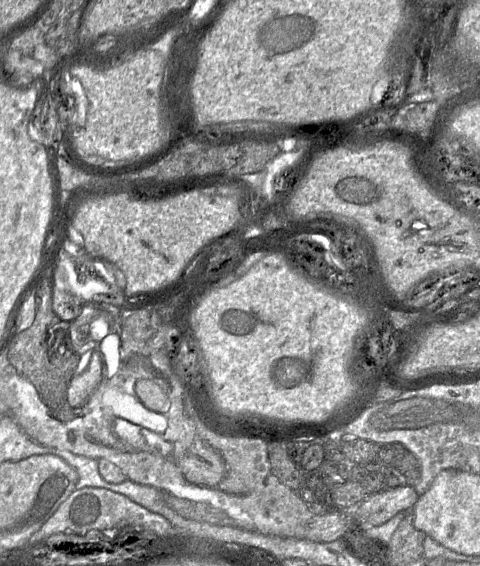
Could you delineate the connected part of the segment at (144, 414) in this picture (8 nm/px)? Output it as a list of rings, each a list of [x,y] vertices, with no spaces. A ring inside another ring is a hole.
[[[105,378],[90,397],[75,408],[76,416],[81,415],[82,410],[107,409],[117,417],[156,433],[164,433],[167,428],[164,414],[148,410],[137,398],[122,389],[106,386]]]

